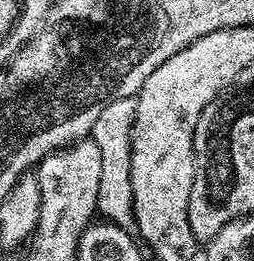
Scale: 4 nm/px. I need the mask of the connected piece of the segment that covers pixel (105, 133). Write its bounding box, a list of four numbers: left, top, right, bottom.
[90,98,136,228]

